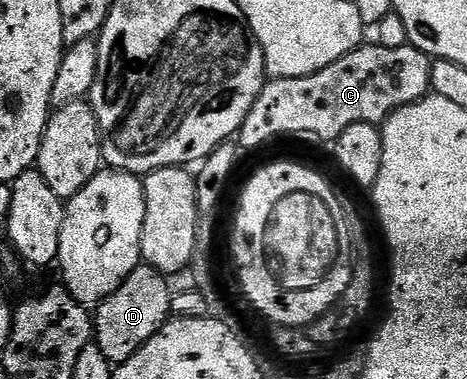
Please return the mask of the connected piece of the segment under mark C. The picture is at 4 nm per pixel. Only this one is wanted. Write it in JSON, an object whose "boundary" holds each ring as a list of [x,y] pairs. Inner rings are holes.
{"boundary":[[[411,44],[368,45],[349,50],[346,56],[313,74],[265,81],[258,100],[254,100],[254,108],[240,123],[239,145],[256,150],[283,134],[313,134],[332,144],[350,124],[382,124],[398,108],[419,102],[429,93],[433,59],[427,54]]]}

